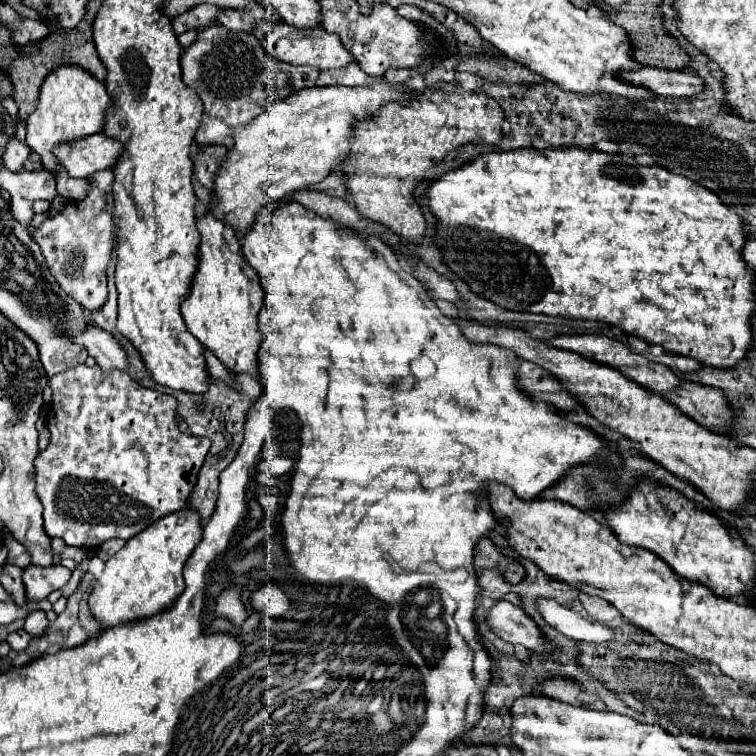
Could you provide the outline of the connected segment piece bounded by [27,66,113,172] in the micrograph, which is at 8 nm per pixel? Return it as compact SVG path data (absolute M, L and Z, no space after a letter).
M61 66L45 78L39 94L39 104L33 114L27 116L27 144L41 156L45 170L57 172L61 164L53 154L55 146L103 132L105 118L111 106L113 100L107 94L105 84L97 84L97 80L93 80L93 76L89 76L89 72L85 72L83 68Z

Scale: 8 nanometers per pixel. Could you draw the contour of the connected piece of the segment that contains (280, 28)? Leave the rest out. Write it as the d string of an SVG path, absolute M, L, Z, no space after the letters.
M261 22L257 26L257 32L253 32L263 46L267 48L269 54L273 54L277 60L293 64L293 66L311 66L317 68L319 72L323 70L337 70L337 68L345 68L353 62L353 56L343 48L339 36L333 36L329 32L325 32L323 28L317 28L317 32L297 32L297 28L289 28L287 24L269 24L269 22Z

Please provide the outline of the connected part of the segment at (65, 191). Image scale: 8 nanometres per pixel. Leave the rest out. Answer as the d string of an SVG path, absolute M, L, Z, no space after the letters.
M57 172L55 178L57 178L57 192L67 200L81 200L89 194L89 188L91 188L89 180L69 178L65 172Z

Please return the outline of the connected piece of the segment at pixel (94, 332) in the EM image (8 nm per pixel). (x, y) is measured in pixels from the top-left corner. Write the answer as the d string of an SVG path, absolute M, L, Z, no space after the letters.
M91 324L89 330L77 336L77 344L85 346L87 352L97 360L97 364L105 372L113 372L113 370L127 372L129 360L125 348L109 332L97 328L95 324Z

